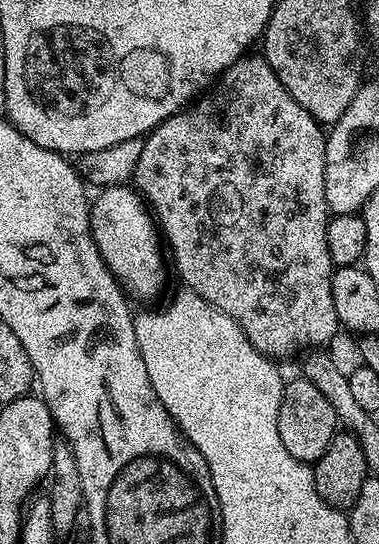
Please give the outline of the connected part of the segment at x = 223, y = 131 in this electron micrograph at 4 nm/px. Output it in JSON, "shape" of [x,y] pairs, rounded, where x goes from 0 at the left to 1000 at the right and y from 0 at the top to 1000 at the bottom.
{"shape":[[[644,101],[633,108],[623,108],[623,116],[612,116],[596,129],[586,132],[586,140],[573,143],[570,154],[541,175],[525,176],[509,189],[478,199],[470,206],[454,210],[438,222],[425,222],[409,237],[396,239],[375,259],[375,276],[369,278],[369,300],[359,300],[359,314],[348,327],[348,340],[369,357],[377,369],[385,371],[396,397],[404,399],[409,414],[417,417],[420,430],[433,445],[435,456],[443,460],[443,472],[459,478],[459,494],[480,507],[480,517],[499,537],[528,542],[528,550],[538,550],[549,557],[559,557],[559,564],[570,564],[580,572],[591,572],[591,579],[602,579],[617,592],[644,608],[644,616],[654,616],[654,623],[665,631],[665,638],[675,638],[675,645],[686,645],[697,654],[715,660],[736,660],[734,656],[765,656],[784,642],[805,643],[810,638],[850,638],[858,627],[871,627],[881,619],[881,610],[894,610],[892,581],[887,579],[887,563],[876,557],[876,506],[881,504],[884,487],[865,469],[865,439],[860,438],[860,408],[865,404],[865,386],[860,381],[860,360],[855,358],[855,307],[860,305],[860,244],[852,232],[831,222],[823,211],[813,211],[813,204],[802,204],[802,197],[792,197],[792,189],[781,189],[781,182],[770,182],[770,175],[760,175],[760,167],[749,160],[749,153],[739,153],[739,145],[728,145],[728,131],[718,131],[718,123],[702,112],[699,103],[660,105]]]}

